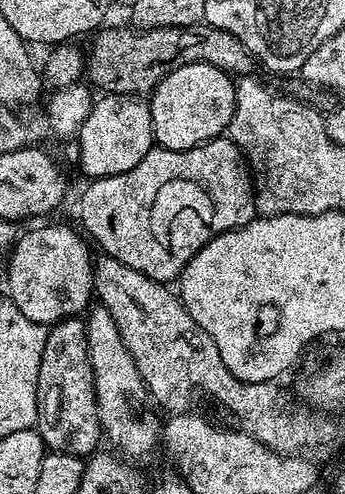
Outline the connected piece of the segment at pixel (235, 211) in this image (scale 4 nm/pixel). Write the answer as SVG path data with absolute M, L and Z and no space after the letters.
M228 137L210 139L199 147L191 147L185 151L153 146L146 157L142 157L138 165L134 165L134 169L108 175L104 179L92 179L89 184L80 195L79 226L86 232L87 238L93 244L96 242L103 254L112 255L122 265L167 285L179 280L184 266L215 235L232 231L235 227L245 227L258 215L250 168L240 148Z

